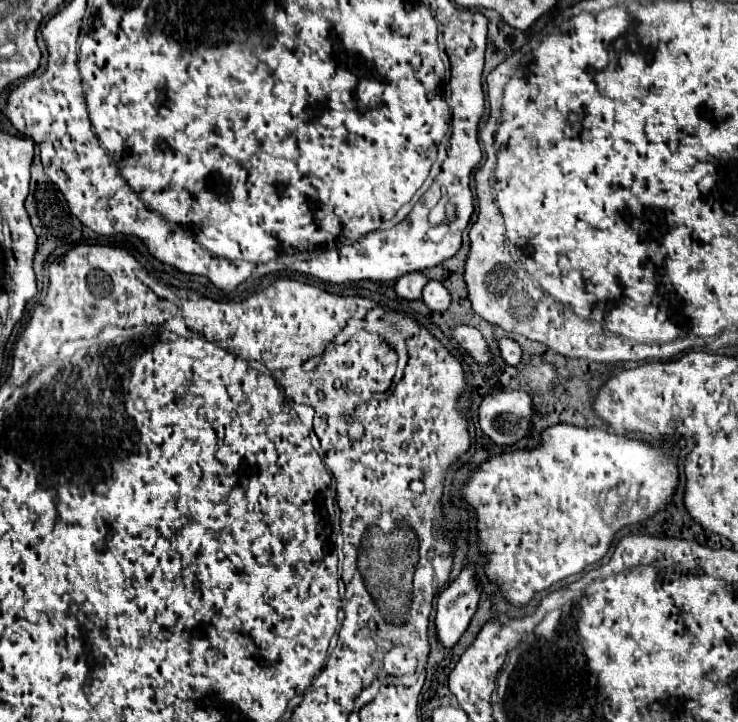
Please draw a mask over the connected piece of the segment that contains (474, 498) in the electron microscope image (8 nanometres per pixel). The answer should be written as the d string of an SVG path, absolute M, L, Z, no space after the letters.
M556 424L556 426L548 428L542 434L542 446L540 448L536 448L536 450L520 450L520 452L514 452L514 454L500 454L500 456L490 458L488 462L484 462L478 468L478 472L468 480L468 484L464 488L464 496L478 512L480 550L488 554L488 566L486 566L488 578L492 582L498 582L502 594L512 604L524 606L524 604L528 604L528 600L536 592L542 592L542 590L550 588L554 582L558 582L558 580L562 580L566 576L582 572L590 564L599 563L609 553L615 536L621 530L632 528L633 524L638 523L638 520L654 514L656 510L664 508L670 502L670 498L672 498L672 494L676 490L676 484L678 484L678 470L676 470L676 462L674 462L672 454L674 454L674 450L668 448L668 442L666 442L666 446L658 448L658 446L652 446L652 444L644 444L640 440L632 440L628 436L618 436L618 434L610 434L610 432L596 430L596 428L588 430L588 444L586 444L586 432L582 428L576 428L576 426L570 426L570 424Z

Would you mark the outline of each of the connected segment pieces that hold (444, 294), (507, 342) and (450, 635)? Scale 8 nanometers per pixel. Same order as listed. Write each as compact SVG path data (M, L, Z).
M430 280L422 292L422 300L424 304L430 308L430 310L438 310L438 312L444 312L448 306L450 306L450 292L448 288L438 282L438 280Z
M512 338L500 340L500 352L502 352L502 358L506 360L506 364L510 364L510 366L518 366L522 360L522 348Z
M468 566L460 572L460 576L440 592L438 596L438 614L436 614L436 630L438 638L446 648L452 648L460 636L466 632L478 600L480 600L480 582L476 580L476 568Z

